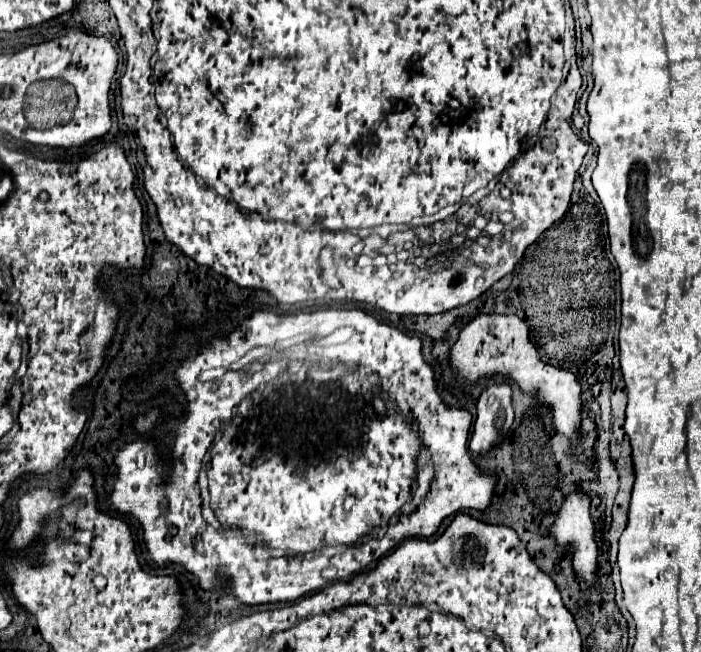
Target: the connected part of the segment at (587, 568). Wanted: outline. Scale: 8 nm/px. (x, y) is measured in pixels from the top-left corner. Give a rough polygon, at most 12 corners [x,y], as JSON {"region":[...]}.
{"region":[[583,492],[569,494],[551,528],[573,544],[575,574],[593,584],[597,544]]}

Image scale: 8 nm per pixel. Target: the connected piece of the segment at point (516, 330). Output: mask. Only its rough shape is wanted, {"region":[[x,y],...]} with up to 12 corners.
{"region":[[481,314],[451,348],[465,384],[507,374],[577,444],[581,384],[519,316]]}

